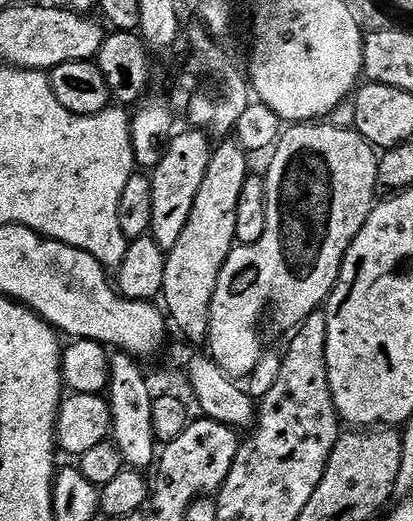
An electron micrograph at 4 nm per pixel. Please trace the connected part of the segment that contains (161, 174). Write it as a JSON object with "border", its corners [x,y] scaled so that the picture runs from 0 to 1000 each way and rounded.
{"border":[[[448,248],[441,259],[426,259],[407,269],[390,307],[366,328],[375,378],[375,401],[366,407],[366,449],[370,461],[404,486],[441,453],[443,436],[462,415],[462,397],[479,376],[492,340],[501,334],[504,313],[521,284],[506,261],[492,251]]]}

